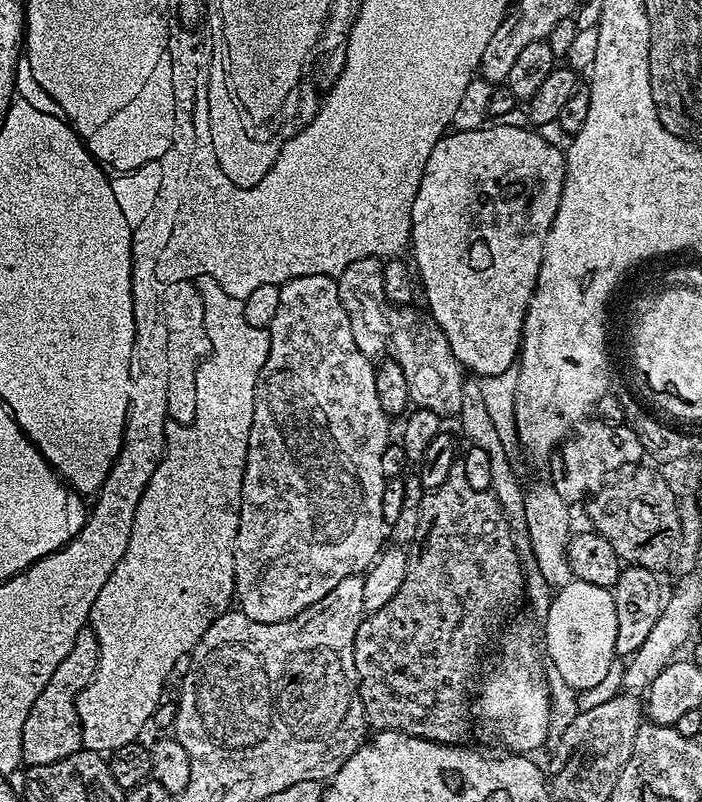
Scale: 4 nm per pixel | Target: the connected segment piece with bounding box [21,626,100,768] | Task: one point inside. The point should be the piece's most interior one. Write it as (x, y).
(51, 732)

